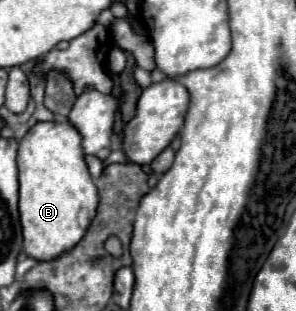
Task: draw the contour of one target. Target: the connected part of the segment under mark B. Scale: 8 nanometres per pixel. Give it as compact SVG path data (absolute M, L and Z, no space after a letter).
M67 121L37 123L19 141L17 167L23 253L37 261L51 261L83 239L99 203L97 187L83 161L81 135Z

